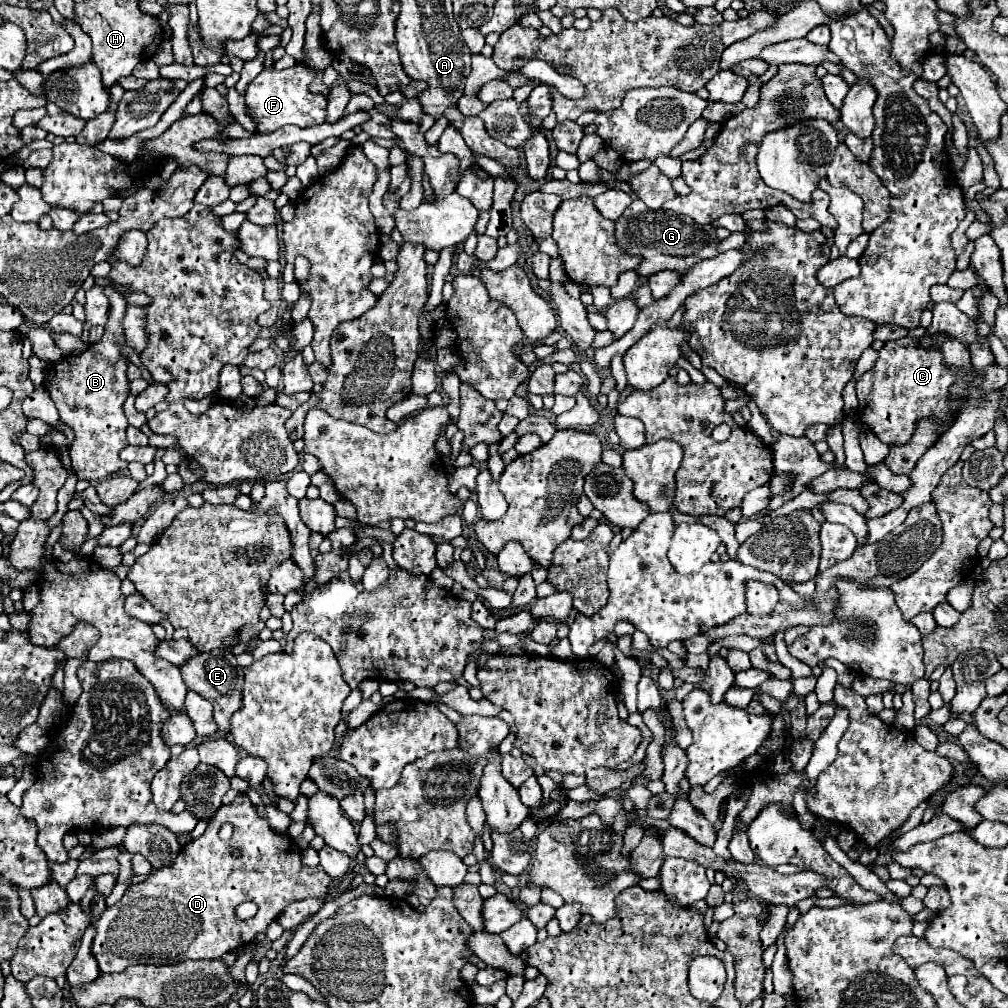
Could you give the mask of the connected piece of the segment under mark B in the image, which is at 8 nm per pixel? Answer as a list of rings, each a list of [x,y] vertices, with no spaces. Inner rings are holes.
[[[104,288],[104,294],[110,298],[110,314],[106,324],[106,334],[100,342],[90,344],[78,356],[66,356],[55,364],[47,367],[46,390],[58,412],[60,420],[74,430],[74,444],[72,444],[72,468],[78,478],[82,480],[104,480],[106,476],[118,472],[120,468],[128,468],[128,462],[120,460],[120,450],[128,444],[126,442],[126,428],[128,420],[124,416],[122,404],[130,394],[130,384],[126,382],[126,368],[128,360],[120,354],[120,346],[124,342],[122,334],[122,318],[126,310],[126,300],[112,288]]]

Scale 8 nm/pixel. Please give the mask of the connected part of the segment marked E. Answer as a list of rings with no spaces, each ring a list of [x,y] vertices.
[[[210,652],[210,654],[202,654],[196,656],[192,660],[188,660],[188,664],[184,664],[182,668],[184,674],[184,682],[190,690],[198,692],[200,696],[208,698],[210,704],[214,706],[214,720],[218,724],[218,732],[220,734],[228,734],[230,732],[230,718],[234,712],[238,712],[242,708],[242,686],[244,686],[244,674],[242,668],[238,666],[236,658],[228,652]]]

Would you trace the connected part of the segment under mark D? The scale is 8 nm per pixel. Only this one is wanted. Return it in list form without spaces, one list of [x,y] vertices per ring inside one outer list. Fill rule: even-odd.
[[[238,794],[232,804],[222,806],[218,814],[214,814],[208,830],[200,838],[186,844],[170,866],[156,870],[140,884],[132,884],[120,902],[106,908],[98,916],[94,922],[96,936],[92,942],[92,952],[100,972],[120,972],[132,964],[176,964],[188,958],[222,958],[226,952],[234,952],[250,944],[256,934],[264,932],[290,902],[304,900],[308,896],[326,896],[330,882],[332,880],[322,866],[304,866],[300,862],[300,848],[296,848],[292,838],[274,832],[268,820],[256,814],[250,798],[246,794]],[[222,824],[234,826],[230,842],[218,838]],[[232,846],[242,850],[240,858],[230,854]],[[242,902],[254,902],[258,906],[258,914],[248,920],[236,918],[236,906]]]

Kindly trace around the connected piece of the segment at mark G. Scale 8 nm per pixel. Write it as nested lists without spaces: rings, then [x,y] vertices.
[[[638,198],[632,200],[622,218],[618,218],[614,224],[614,236],[618,238],[618,246],[622,246],[622,252],[642,258],[642,262],[636,266],[636,272],[644,278],[660,270],[676,270],[682,274],[698,260],[714,258],[718,254],[716,248],[720,242],[716,238],[716,228],[712,228],[710,224],[700,226],[692,218],[670,210],[648,210],[646,204]]]

